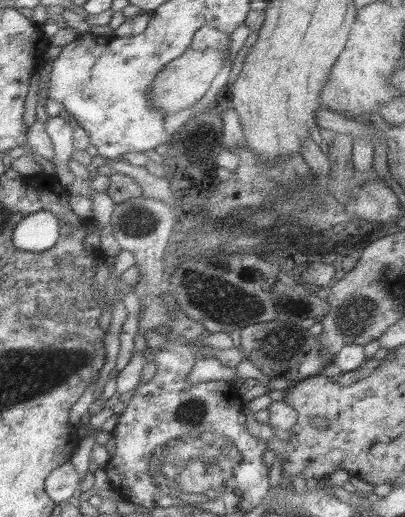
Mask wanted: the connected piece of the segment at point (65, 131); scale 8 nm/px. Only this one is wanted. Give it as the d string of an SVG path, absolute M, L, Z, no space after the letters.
M55 116L50 117L46 122L46 130L54 145L54 156L51 160L56 171L55 177L58 178L62 186L67 188L76 180L76 176L67 166L75 150L74 127L63 117Z

